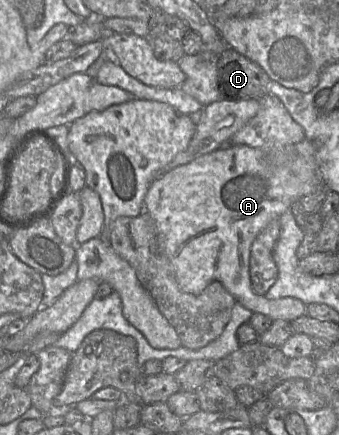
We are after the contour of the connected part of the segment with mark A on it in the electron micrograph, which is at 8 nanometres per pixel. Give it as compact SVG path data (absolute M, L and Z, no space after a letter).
M307 139L277 148L269 154L245 144L225 145L186 164L176 166L152 181L144 199L144 212L148 213L156 224L161 247L174 269L182 291L199 294L209 283L219 281L235 297L236 302L253 313L265 314L272 320L286 321L306 314L307 305L300 299L267 299L256 294L251 286L249 259L254 239L267 224L280 218L297 200L313 193L323 184L315 155L316 146Z

